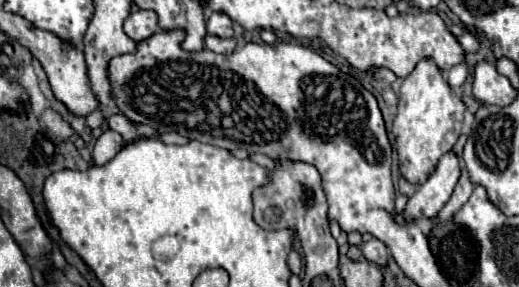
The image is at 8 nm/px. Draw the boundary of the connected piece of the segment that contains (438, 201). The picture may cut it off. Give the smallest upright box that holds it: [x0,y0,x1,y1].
[404,151,460,223]

